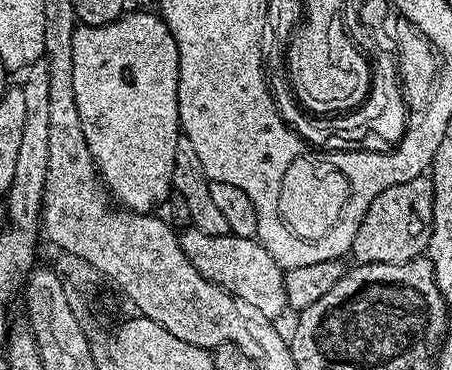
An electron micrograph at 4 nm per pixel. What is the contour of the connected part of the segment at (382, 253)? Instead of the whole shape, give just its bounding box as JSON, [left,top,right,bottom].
[349,177,432,264]

